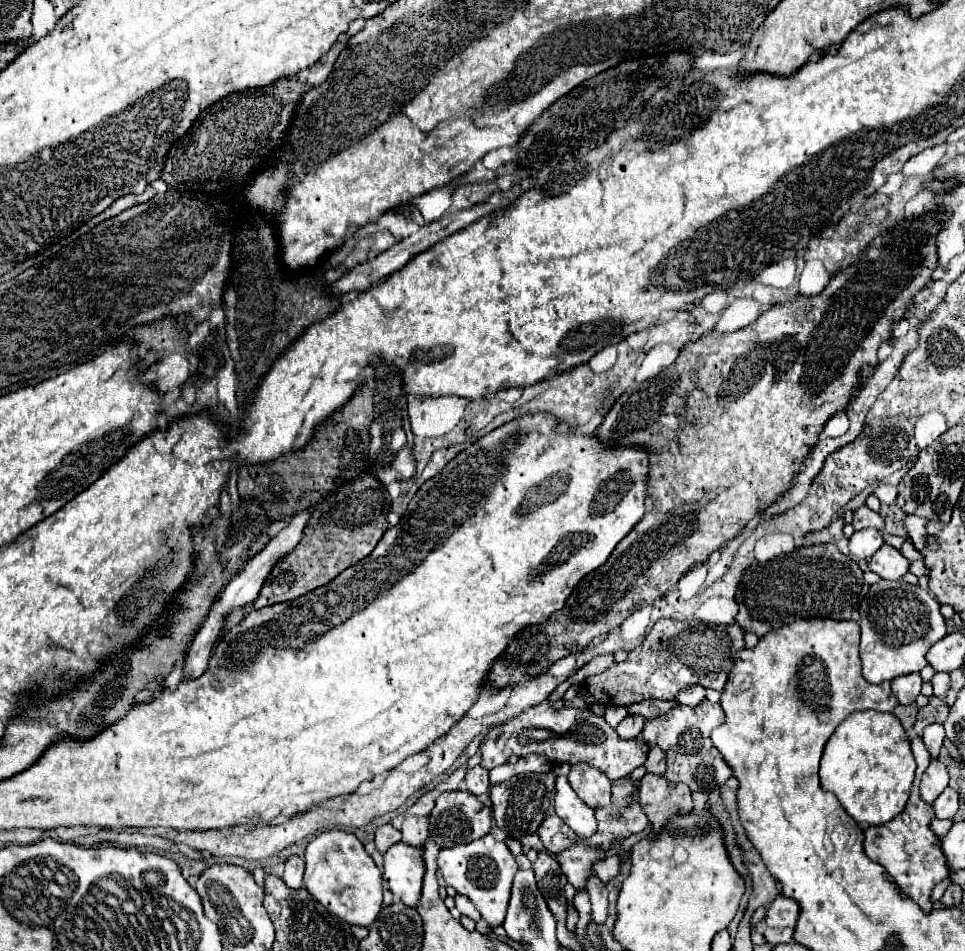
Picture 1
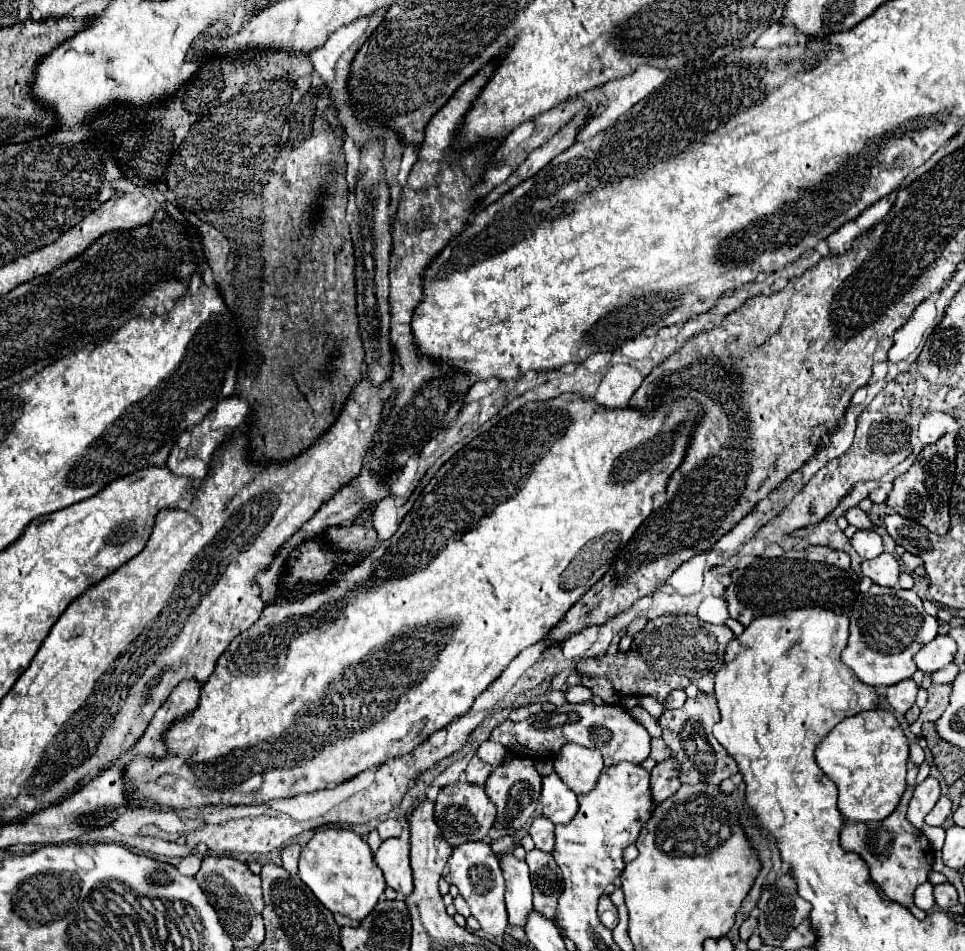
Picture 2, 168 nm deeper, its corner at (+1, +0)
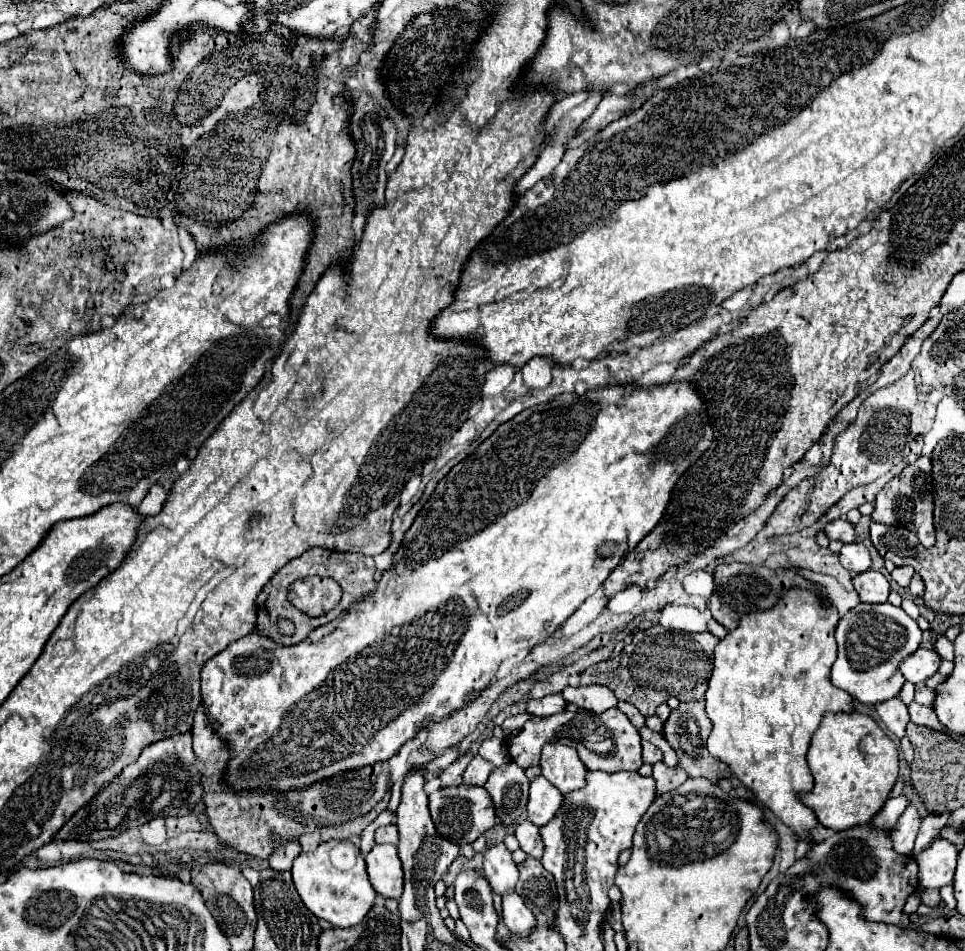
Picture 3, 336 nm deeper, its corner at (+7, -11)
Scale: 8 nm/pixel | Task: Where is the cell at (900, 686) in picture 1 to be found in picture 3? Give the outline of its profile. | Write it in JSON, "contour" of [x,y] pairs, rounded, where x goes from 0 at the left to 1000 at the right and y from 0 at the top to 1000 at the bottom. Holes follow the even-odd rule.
{"contour":[[[932,733],[911,739],[909,750],[923,771],[927,771],[932,777],[938,775],[938,762],[942,760],[942,750],[940,750],[940,741]]]}

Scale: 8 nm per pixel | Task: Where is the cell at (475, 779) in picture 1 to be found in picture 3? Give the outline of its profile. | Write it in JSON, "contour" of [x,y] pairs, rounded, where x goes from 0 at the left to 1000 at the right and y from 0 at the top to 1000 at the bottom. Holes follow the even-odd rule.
{"contour":[[[490,796],[490,800],[484,804],[482,813],[480,813],[480,823],[482,825],[492,825],[492,828],[501,828],[503,821],[507,819],[507,813],[509,813],[511,804],[505,802],[503,798],[498,796]]]}

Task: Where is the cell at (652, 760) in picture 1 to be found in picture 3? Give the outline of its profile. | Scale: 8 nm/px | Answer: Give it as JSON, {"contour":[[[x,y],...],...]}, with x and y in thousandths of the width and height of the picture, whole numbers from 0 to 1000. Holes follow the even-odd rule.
{"contour":[[[666,779],[666,802],[679,804],[681,800],[687,798],[687,792],[683,792],[683,788],[670,779]]]}

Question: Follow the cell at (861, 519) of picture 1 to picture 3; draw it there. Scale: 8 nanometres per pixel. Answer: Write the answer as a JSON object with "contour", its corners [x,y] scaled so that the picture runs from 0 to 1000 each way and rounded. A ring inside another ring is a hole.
{"contour":[[[869,546],[863,548],[855,554],[855,560],[859,567],[872,567],[874,571],[884,571],[886,569],[886,554],[878,548],[878,546]]]}

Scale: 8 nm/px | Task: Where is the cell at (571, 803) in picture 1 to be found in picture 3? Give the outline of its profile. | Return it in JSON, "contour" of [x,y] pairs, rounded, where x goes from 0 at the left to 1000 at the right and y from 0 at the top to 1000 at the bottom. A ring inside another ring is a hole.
{"contour":[[[559,815],[554,821],[550,821],[546,857],[552,868],[556,868],[556,870],[567,868],[579,853],[581,844],[583,844],[581,832],[573,823],[569,823],[563,815]]]}

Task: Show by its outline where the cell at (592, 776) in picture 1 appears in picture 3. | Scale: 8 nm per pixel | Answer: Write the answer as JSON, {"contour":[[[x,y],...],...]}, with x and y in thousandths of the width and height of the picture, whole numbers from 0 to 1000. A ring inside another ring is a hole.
{"contour":[[[565,783],[561,790],[561,809],[563,817],[567,817],[575,828],[579,828],[583,836],[596,830],[604,830],[604,825],[608,825],[608,807],[600,798],[598,790],[588,783]]]}

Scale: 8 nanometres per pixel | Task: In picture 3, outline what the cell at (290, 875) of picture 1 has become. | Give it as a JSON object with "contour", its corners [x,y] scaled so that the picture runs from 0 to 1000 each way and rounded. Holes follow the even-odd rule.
{"contour":[[[299,884],[297,889],[291,889],[289,893],[285,893],[285,897],[279,901],[279,910],[281,914],[289,916],[289,918],[295,918],[302,914],[306,901],[312,897],[312,891],[308,884]]]}

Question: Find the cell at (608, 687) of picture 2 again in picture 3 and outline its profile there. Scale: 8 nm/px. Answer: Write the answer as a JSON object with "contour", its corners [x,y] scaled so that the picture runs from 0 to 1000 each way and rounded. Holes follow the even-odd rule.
{"contour":[[[608,720],[608,722],[585,722],[583,733],[588,739],[596,739],[602,746],[612,750],[625,750],[633,743],[639,743],[639,735],[627,720]]]}

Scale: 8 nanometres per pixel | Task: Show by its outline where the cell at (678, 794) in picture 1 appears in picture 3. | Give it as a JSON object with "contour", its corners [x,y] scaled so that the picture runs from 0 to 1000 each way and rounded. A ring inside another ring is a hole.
{"contour":[[[687,800],[677,804],[677,819],[681,821],[681,834],[693,834],[712,821],[712,813],[704,807],[691,807]]]}

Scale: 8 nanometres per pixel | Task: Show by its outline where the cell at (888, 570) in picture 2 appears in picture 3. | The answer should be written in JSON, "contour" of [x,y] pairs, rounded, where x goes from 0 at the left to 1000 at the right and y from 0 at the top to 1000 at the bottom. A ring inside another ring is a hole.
{"contour":[[[896,600],[884,607],[886,621],[896,634],[917,634],[921,628],[921,611],[913,600]]]}

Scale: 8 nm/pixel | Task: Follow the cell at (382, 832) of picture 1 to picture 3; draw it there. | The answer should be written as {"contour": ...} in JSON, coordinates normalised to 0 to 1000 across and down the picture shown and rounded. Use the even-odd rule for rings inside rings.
{"contour":[[[401,868],[401,870],[393,870],[389,874],[389,886],[405,886],[405,889],[411,889],[413,886],[413,876],[411,876],[411,870],[409,868]]]}

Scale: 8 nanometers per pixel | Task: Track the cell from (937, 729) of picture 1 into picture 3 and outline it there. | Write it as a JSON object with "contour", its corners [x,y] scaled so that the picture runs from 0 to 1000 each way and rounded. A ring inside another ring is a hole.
{"contour":[[[936,836],[925,838],[925,840],[919,840],[917,849],[915,849],[913,855],[907,859],[905,868],[907,868],[907,870],[913,870],[913,872],[919,872],[919,874],[925,872],[927,863],[930,863],[932,857],[940,851],[940,846],[942,846],[942,840],[936,838]]]}

